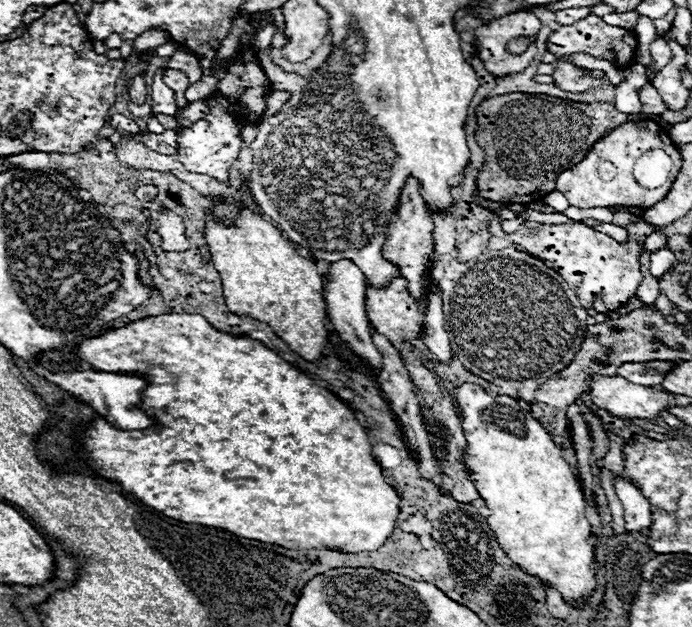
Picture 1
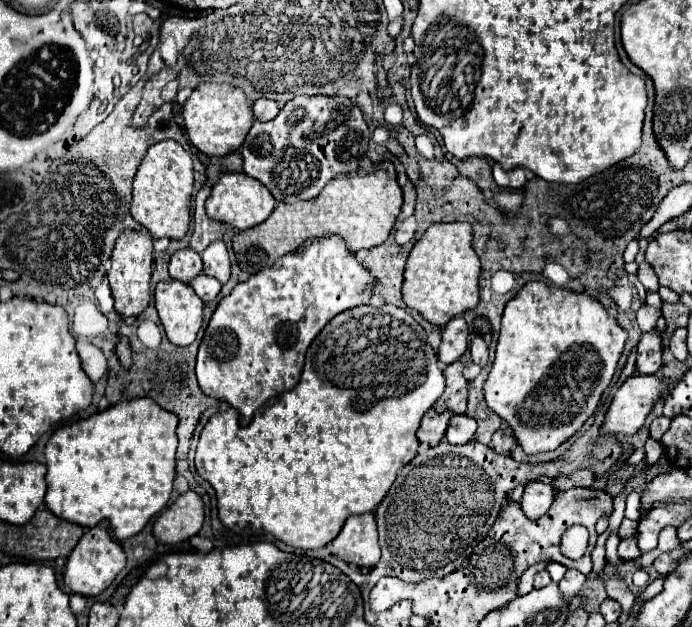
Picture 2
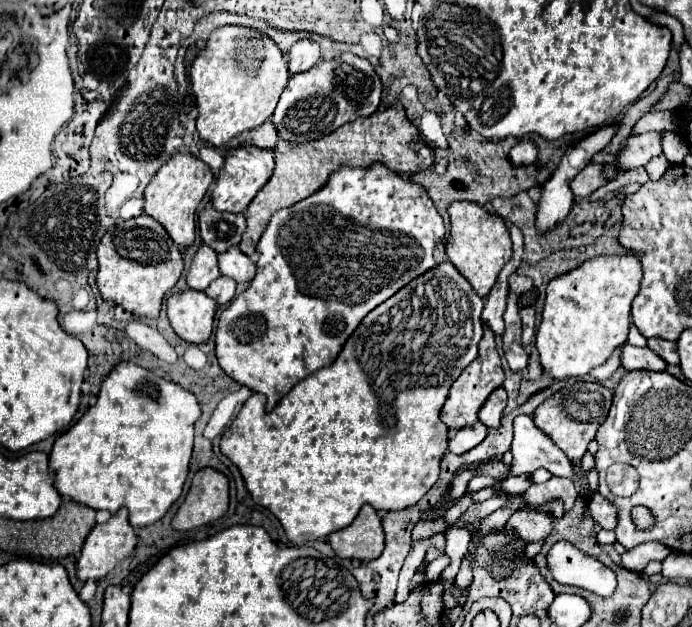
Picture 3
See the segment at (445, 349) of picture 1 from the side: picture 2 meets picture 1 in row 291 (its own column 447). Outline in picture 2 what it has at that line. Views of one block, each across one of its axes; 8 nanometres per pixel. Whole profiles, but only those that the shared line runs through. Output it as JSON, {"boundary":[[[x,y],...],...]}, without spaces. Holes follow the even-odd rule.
{"boundary":[[[454,414],[450,418],[448,430],[446,430],[446,440],[452,444],[466,444],[474,438],[476,432],[476,420],[466,416],[466,414]]]}

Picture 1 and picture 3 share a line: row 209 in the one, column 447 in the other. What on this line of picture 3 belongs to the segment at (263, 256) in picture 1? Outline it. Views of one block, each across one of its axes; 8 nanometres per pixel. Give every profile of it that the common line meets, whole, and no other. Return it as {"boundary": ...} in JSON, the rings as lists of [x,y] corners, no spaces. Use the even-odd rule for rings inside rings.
{"boundary":[[[454,202],[448,208],[450,214],[450,236],[446,240],[448,260],[462,272],[462,276],[472,284],[472,288],[486,296],[492,290],[500,270],[512,256],[512,242],[504,220],[492,212],[486,212],[480,204],[474,202]]]}

